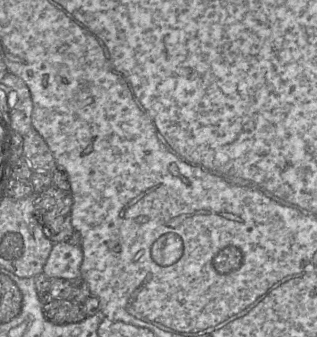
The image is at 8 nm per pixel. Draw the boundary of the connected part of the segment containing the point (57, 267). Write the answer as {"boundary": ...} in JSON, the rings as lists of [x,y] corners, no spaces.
{"boundary":[[[67,241],[55,242],[43,272],[49,278],[64,278],[75,281],[81,277],[82,260],[81,246],[71,245]]]}

